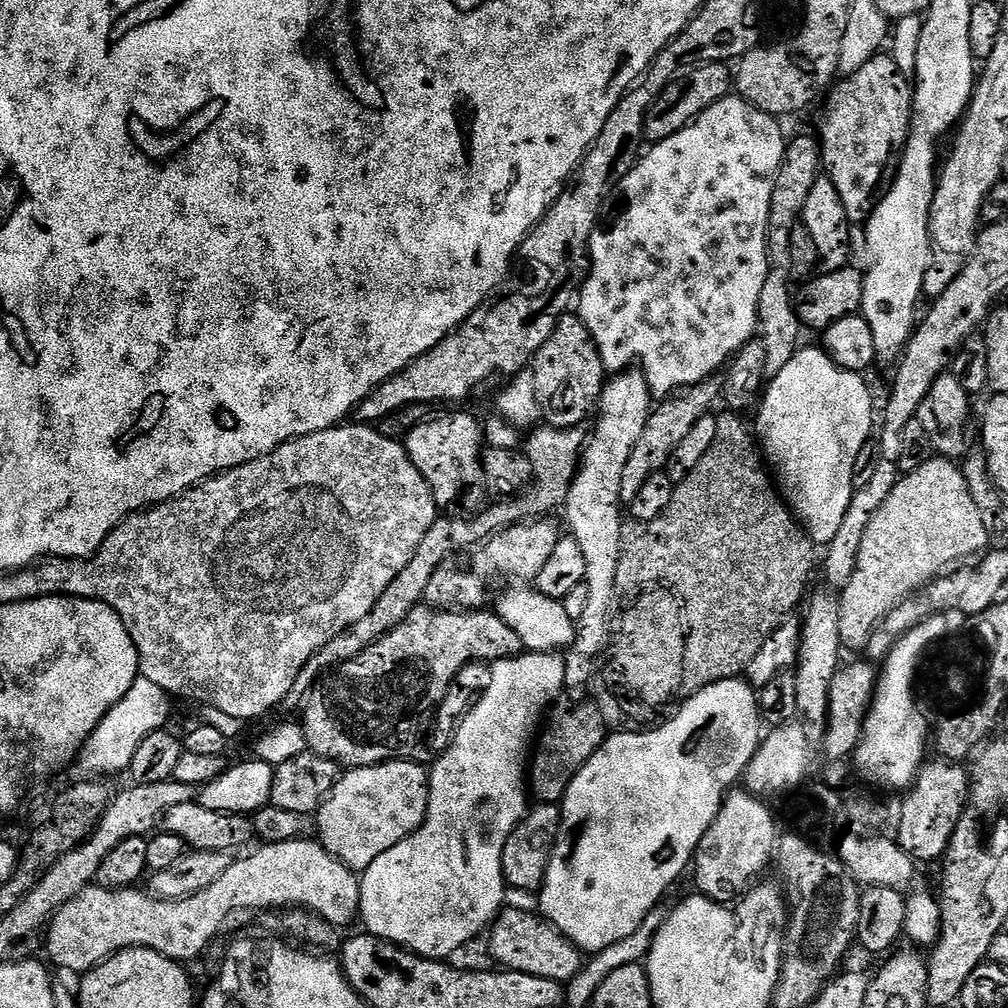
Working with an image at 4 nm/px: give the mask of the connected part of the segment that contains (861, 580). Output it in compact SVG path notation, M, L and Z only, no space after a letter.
M933 458L918 466L918 470L903 473L894 490L890 490L890 498L886 498L886 502L878 506L878 514L874 514L874 518L870 520L870 526L866 528L862 546L858 550L856 573L839 593L838 634L841 645L845 649L867 649L877 626L886 619L890 610L894 610L894 606L901 604L908 596L915 596L945 570L964 562L959 560L964 560L967 556L979 557L989 547L988 536L990 537L990 530L982 522L978 506L974 506L970 486L966 486L966 478L959 463Z

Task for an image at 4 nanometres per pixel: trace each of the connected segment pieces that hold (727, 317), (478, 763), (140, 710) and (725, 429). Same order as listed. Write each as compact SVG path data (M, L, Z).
M729 94L726 99L707 108L685 128L678 130L678 134L666 138L660 144L651 145L637 159L635 166L620 179L600 223L592 234L592 268L584 280L584 287L578 293L578 315L586 330L590 330L592 341L604 363L605 373L619 374L639 365L648 379L648 388L653 397L668 398L683 389L701 384L703 380L713 379L717 375L716 371L720 367L721 371L757 335L762 286L766 286L770 267L768 232L770 233L772 223L772 195L786 147L786 135L780 129L780 124L777 117L755 108L747 100L741 100L739 95Z
M525 650L520 655L512 656L508 660L495 661L491 668L492 677L488 680L488 689L481 694L480 701L465 714L464 721L456 728L456 737L453 738L452 745L437 758L436 765L428 772L428 813L423 826L412 836L398 842L398 846L386 850L386 854L378 854L378 858L374 858L374 862L370 862L368 869L360 876L360 911L358 916L361 921L364 919L363 931L369 936L389 940L391 944L397 944L398 947L406 948L409 952L414 952L417 956L429 960L444 960L451 952L458 951L463 944L470 943L480 931L483 933L491 925L505 907L504 889L506 885L502 874L502 850L506 846L506 838L510 838L510 834L524 819L530 808L530 796L526 791L526 773L529 771L534 737L537 735L546 713L557 703L556 695L562 690L565 691L566 688L564 656L555 652Z
M137 676L130 690L103 716L80 749L78 765L88 776L107 776L112 772L127 771L134 751L150 734L163 731L169 724L172 698L160 686L145 676Z
M724 410L717 415L718 432L706 454L690 470L685 480L677 483L674 498L670 498L670 506L654 518L654 522L628 522L624 524L624 532L620 535L620 557L618 558L618 574L616 575L616 595L618 597L618 623L614 628L614 639L610 644L608 660L608 680L616 687L620 700L612 692L604 692L598 699L601 716L610 726L624 726L628 716L624 713L624 704L636 708L640 700L648 708L660 708L663 704L679 706L694 694L698 694L706 686L714 682L737 679L747 669L750 658L762 650L762 646L778 630L785 620L793 615L792 611L805 599L804 591L808 588L808 579L812 571L818 568L818 548L804 531L791 508L784 503L784 497L774 487L773 477L766 467L765 457L754 439L751 427L744 425L745 417L741 413Z

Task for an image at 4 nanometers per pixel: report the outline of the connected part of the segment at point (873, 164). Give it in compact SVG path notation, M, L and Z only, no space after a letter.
M877 54L872 56L870 60L852 76L841 79L839 83L837 83L835 87L827 93L826 101L828 100L828 109L824 112L824 121L820 124L820 132L818 131L818 143L822 149L822 164L826 169L827 175L831 176L832 181L838 190L838 196L842 198L842 204L846 206L848 219L853 225L863 225L871 218L872 211L875 210L879 205L880 200L883 199L885 194L887 194L892 185L892 181L896 176L896 172L899 169L900 157L904 152L904 145L907 142L909 128L912 122L913 89L913 81L901 70L898 66L898 62L893 58L893 56L891 56L891 54Z

